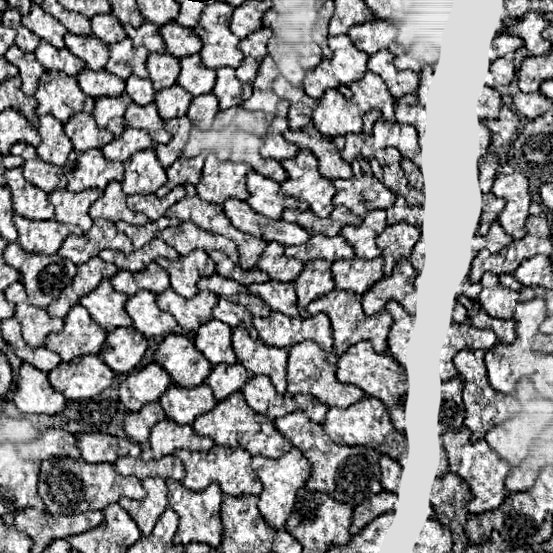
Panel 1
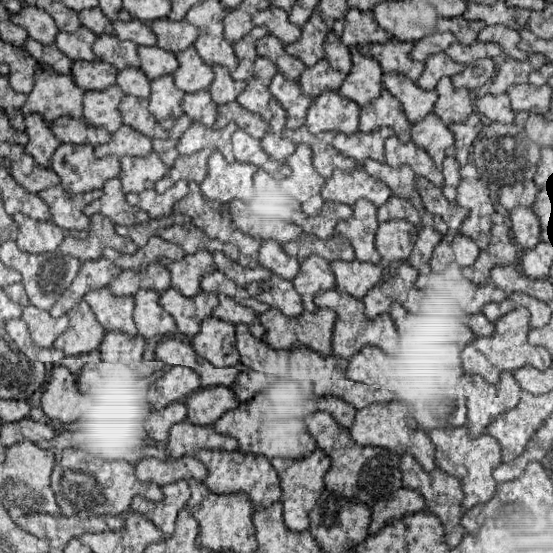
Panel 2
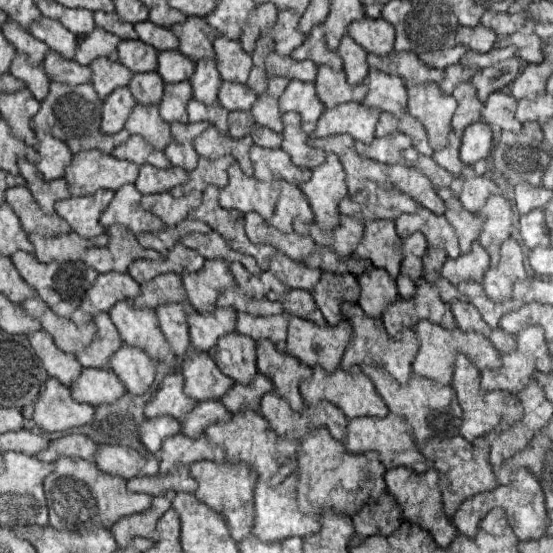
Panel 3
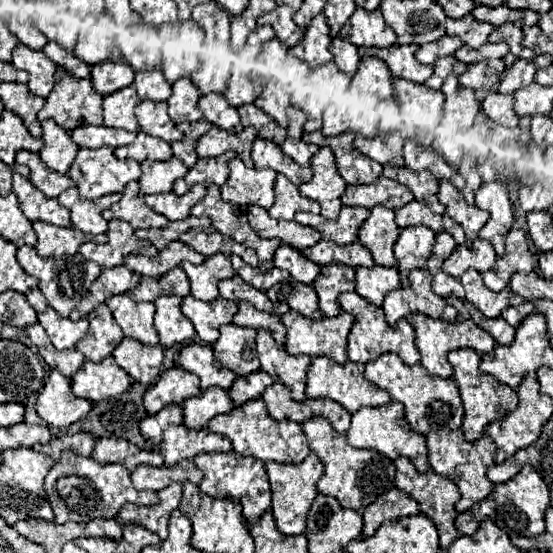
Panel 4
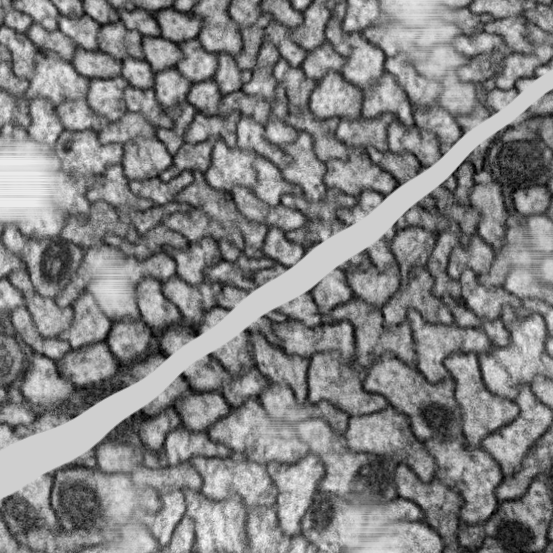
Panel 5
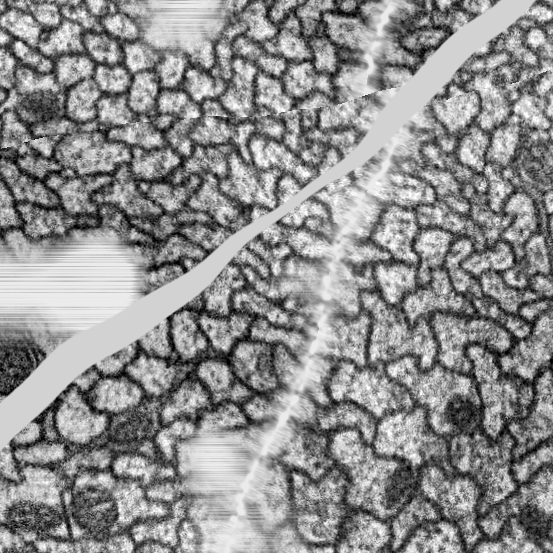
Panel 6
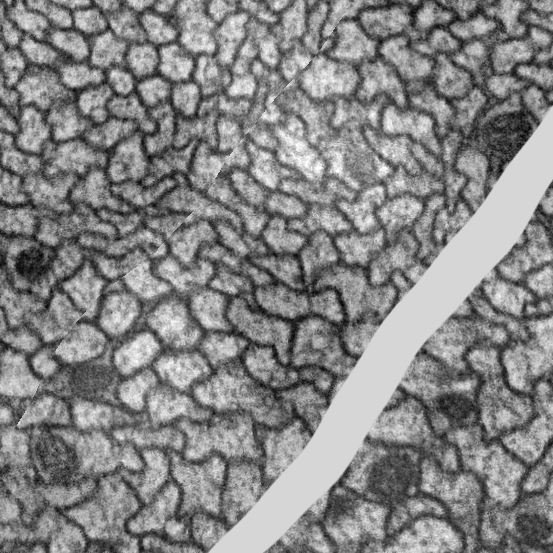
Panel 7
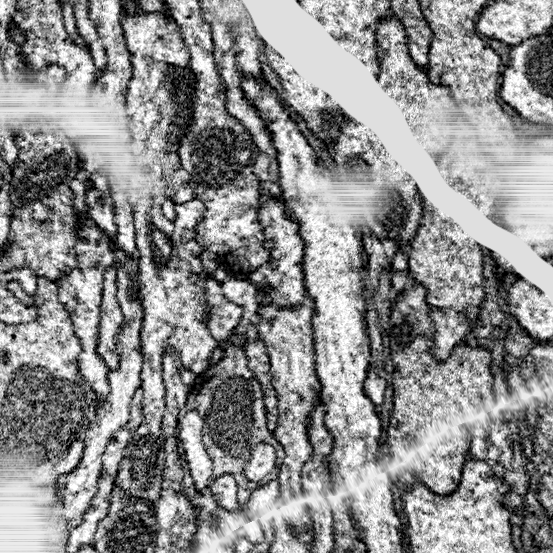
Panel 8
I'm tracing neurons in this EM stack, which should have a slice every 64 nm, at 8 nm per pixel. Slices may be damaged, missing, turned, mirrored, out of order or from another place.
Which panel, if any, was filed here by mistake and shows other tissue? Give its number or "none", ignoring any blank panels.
8

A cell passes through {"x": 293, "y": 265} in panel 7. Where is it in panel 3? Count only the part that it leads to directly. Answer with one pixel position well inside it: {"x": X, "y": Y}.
{"x": 298, "y": 303}

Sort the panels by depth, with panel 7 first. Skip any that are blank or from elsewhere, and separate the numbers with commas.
7, 1, 5, 2, 4, 6, 3

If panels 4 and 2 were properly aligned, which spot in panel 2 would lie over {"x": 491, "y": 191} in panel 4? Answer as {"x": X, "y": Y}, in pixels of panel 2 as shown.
{"x": 473, "y": 189}

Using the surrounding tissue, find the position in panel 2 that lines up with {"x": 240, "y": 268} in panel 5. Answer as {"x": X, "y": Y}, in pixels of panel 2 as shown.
{"x": 234, "y": 277}

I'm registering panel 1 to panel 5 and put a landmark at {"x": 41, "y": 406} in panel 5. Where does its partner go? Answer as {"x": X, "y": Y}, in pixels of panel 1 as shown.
{"x": 42, "y": 424}

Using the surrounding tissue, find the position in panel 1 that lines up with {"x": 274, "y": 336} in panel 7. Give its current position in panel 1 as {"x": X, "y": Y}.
{"x": 270, "y": 364}

